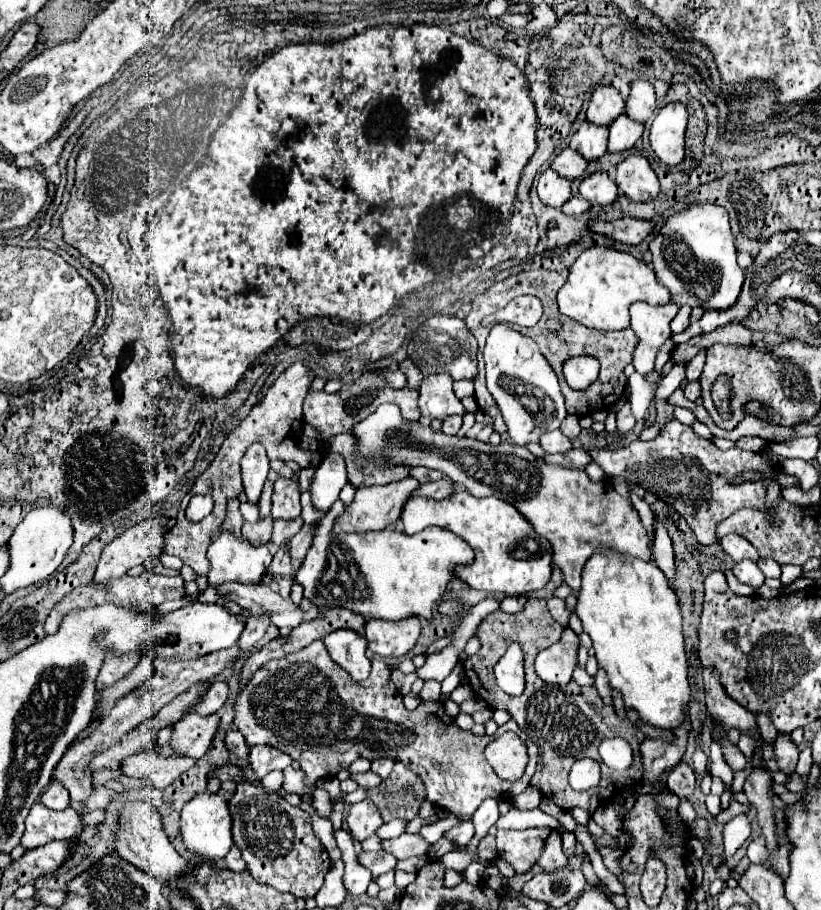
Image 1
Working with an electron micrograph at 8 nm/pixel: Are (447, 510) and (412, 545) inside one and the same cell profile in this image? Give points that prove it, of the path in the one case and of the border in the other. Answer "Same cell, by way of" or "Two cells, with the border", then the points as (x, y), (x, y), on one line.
Two cells, with the border (399, 529), (404, 534), (412, 535), (426, 528), (437, 526), (453, 532), (456, 536), (460, 536), (469, 545)

